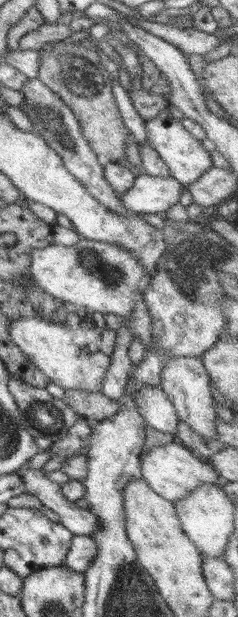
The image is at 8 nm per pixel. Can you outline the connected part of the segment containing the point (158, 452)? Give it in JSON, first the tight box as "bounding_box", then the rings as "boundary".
{"bounding_box":[140,440,221,503],"boundary":[[[177,440],[163,445],[151,446],[147,452],[142,452],[140,475],[155,493],[173,503],[185,498],[193,488],[197,488],[201,484],[221,482],[217,471],[209,462],[195,457],[192,451],[187,449],[187,446]]]}

